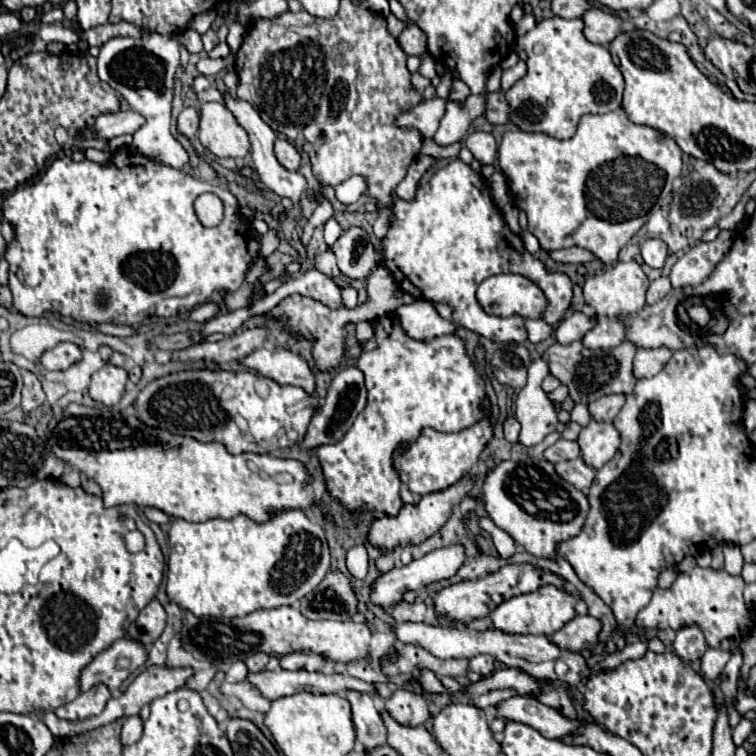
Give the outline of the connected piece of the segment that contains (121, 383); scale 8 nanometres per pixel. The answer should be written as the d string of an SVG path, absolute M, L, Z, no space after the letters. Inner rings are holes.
M105 364L91 376L89 394L95 402L101 402L105 406L115 406L125 392L125 382L127 382L127 372L123 368Z

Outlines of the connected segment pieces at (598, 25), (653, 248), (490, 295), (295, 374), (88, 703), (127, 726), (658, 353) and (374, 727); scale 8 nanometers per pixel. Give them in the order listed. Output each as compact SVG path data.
M589 8L583 16L581 16L585 28L583 28L583 34L589 42L593 44L601 44L601 46L607 46L619 32L619 24L621 20L615 16L615 14L609 14L609 12L603 12L599 8Z
M645 240L641 244L641 256L643 262L649 264L651 268L663 268L665 258L669 256L669 248L663 240Z
M497 274L485 278L477 286L479 306L493 316L521 316L539 320L547 308L543 290L519 274Z
M257 348L243 358L243 366L275 380L277 384L301 386L305 392L315 394L313 370L305 360L301 360L301 356L285 348Z
M99 684L99 688L91 688L91 692L81 692L73 702L65 704L65 718L67 720L85 720L103 712L111 692Z
M139 716L125 718L123 728L121 728L121 744L123 746L135 744L135 740L139 740L139 736L141 736L141 730L143 730L143 720Z
M651 348L651 350L639 350L633 360L633 374L635 378L651 378L655 376L663 364L671 358L669 348Z
M345 690L343 696L351 702L357 740L363 744L363 748L375 748L379 744L385 744L387 730L383 728L383 720L379 720L379 712L373 704L373 698L365 692L355 690Z

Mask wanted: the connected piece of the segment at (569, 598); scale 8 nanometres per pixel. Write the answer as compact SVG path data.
M547 584L535 592L515 596L515 598L499 604L489 616L491 616L493 628L503 628L503 632L551 636L551 632L559 630L563 624L567 624L575 616L575 598L569 592L565 592L553 584Z

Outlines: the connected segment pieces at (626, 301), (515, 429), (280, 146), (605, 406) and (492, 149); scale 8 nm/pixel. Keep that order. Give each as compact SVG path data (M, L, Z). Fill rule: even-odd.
M629 260L629 262L617 262L613 268L607 268L599 276L587 278L583 292L585 292L585 302L591 310L595 310L599 316L615 318L615 316L635 314L639 308L643 308L647 288L649 288L649 278L635 260Z
M507 416L505 422L503 422L503 430L505 430L505 438L509 442L517 442L517 436L519 436L519 422L515 416Z
M277 138L275 140L275 158L279 160L279 164L291 172L297 172L299 170L299 162L301 162L301 156L299 156L299 150L285 138Z
M603 396L603 398L587 404L587 408L589 408L589 414L593 420L611 422L617 416L619 408L623 406L623 400L625 400L625 396Z
M473 132L473 134L467 136L465 144L471 150L473 158L481 162L481 166L495 162L495 158L497 158L497 142L495 142L495 138L491 134Z

